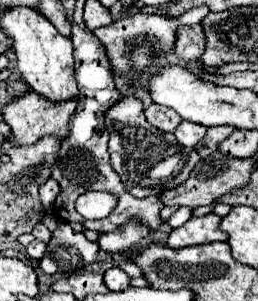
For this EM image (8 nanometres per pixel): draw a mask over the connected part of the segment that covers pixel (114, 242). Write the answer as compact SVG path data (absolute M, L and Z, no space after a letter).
M130 222L128 226L122 226L120 230L100 234L98 244L100 244L100 250L104 252L122 252L122 250L132 248L136 242L140 242L148 232L150 230L146 226Z

